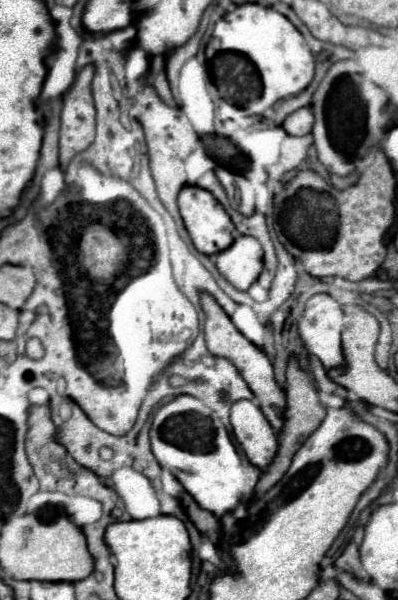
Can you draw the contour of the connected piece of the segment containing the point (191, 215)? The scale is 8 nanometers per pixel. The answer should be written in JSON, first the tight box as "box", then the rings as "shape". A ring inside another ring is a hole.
{"box":[179,186,233,254],"shape":[[[185,186],[179,192],[179,212],[183,218],[183,224],[193,240],[193,246],[201,252],[201,254],[219,254],[223,250],[227,250],[227,246],[231,246],[233,242],[233,222],[227,216],[227,212],[223,210],[223,206],[211,196],[211,192],[197,188],[197,186]]]}

